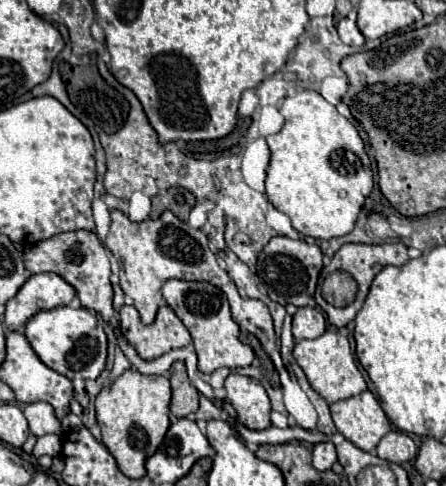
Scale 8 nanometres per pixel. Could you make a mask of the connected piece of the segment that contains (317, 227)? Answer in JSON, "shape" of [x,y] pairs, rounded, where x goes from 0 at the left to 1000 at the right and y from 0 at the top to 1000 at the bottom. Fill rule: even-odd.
{"shape":[[[670,185],[657,198],[643,198],[626,230],[639,243],[630,272],[599,280],[599,296],[608,309],[608,333],[594,366],[594,399],[603,416],[635,440],[652,449],[657,469],[675,486],[697,486],[711,494],[742,494],[756,486],[774,486],[791,473],[800,444],[814,428],[818,407],[836,391],[836,350],[827,321],[818,313],[814,288],[800,263],[756,230],[747,214],[738,214],[706,185]]]}

